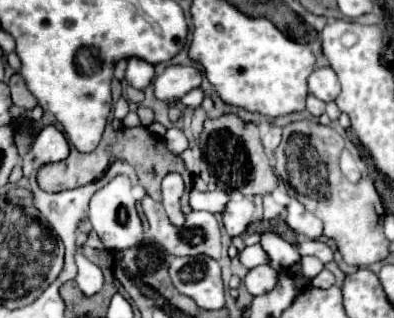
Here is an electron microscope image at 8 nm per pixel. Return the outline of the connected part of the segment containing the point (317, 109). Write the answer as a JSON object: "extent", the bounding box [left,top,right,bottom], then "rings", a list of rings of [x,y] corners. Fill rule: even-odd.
{"extent":[307,95,325,117],"rings":[[[309,95],[307,97],[307,111],[313,115],[313,117],[319,117],[325,113],[325,103],[321,99],[317,99],[315,95]]]}

